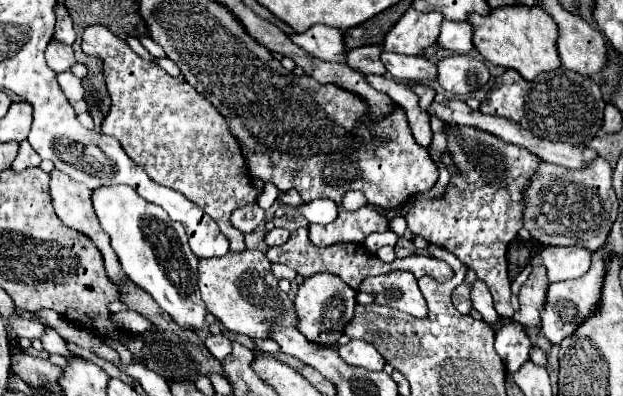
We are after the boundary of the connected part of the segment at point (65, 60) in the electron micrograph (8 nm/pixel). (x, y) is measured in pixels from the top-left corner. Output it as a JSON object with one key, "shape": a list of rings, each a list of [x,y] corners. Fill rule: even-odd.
{"shape":[[[57,40],[49,42],[49,48],[45,50],[45,60],[49,64],[51,70],[55,72],[65,72],[73,66],[75,58],[73,58],[73,48],[67,44],[61,44]]]}

